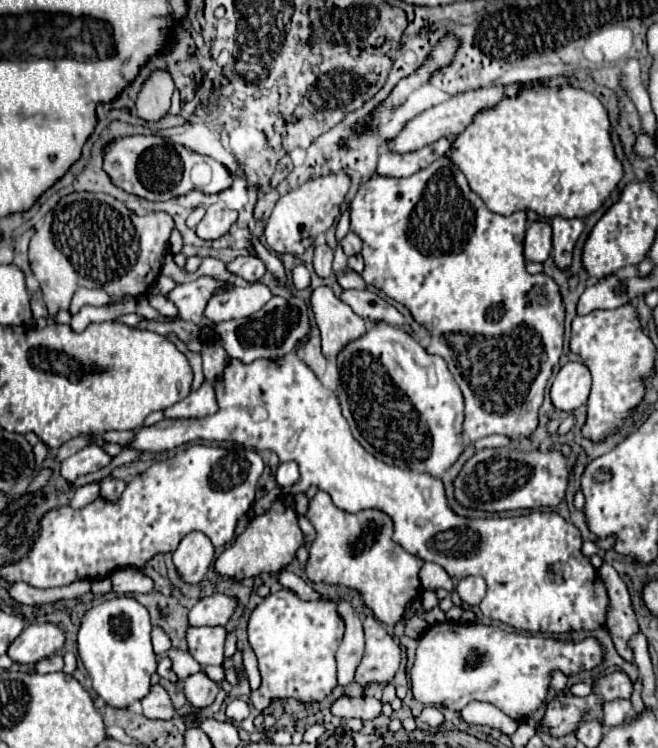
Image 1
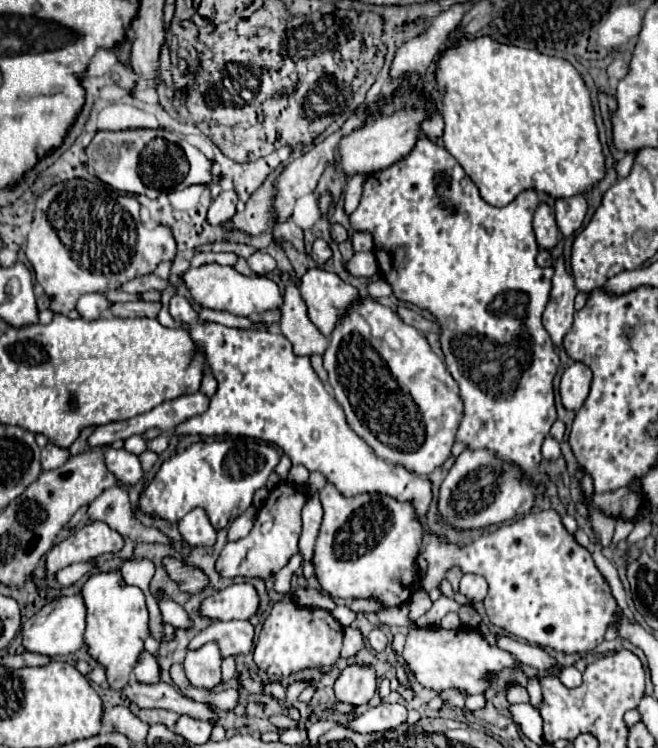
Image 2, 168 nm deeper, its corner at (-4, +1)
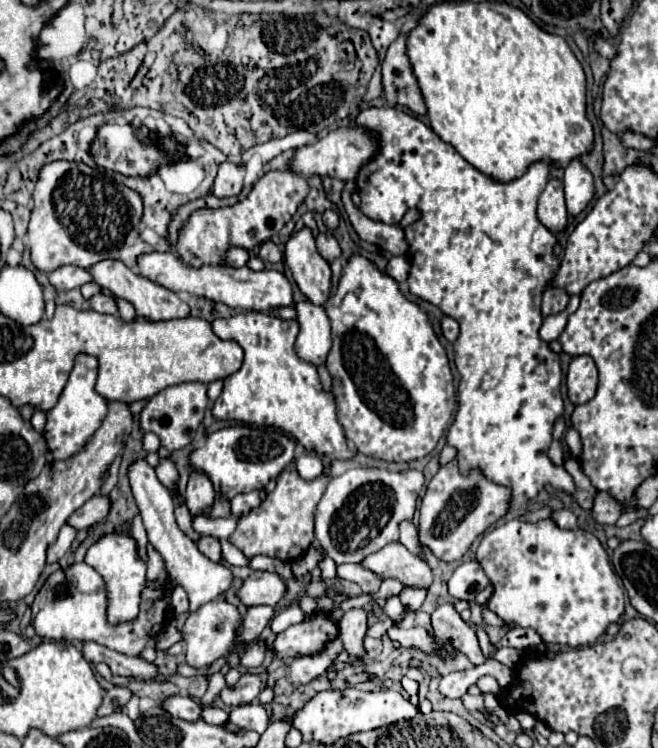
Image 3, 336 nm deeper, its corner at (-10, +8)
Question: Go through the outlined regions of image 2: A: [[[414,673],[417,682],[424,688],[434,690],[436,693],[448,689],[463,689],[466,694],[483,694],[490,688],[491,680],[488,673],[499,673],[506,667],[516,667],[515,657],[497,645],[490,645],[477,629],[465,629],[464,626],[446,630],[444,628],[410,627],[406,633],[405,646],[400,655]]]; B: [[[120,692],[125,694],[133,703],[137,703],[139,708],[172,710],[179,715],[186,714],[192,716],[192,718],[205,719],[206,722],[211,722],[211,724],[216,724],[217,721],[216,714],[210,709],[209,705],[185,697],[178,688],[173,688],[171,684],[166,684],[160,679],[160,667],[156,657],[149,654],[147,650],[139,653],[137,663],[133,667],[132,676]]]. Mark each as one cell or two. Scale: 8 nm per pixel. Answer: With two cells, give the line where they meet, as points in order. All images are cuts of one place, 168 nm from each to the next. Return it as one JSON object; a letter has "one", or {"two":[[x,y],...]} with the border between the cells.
{"A":"one","B":{"two":[[132,676],[143,682],[154,682],[159,679]]}}

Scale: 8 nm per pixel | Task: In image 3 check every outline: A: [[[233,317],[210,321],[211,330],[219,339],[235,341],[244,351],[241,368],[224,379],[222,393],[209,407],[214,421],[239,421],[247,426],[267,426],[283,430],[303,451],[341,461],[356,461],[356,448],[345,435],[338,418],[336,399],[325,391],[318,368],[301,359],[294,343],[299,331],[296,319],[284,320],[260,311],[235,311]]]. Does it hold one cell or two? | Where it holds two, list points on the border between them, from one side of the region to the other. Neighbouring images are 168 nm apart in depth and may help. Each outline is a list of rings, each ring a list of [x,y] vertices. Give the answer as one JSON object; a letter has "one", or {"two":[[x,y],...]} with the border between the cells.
{"A":"one"}

